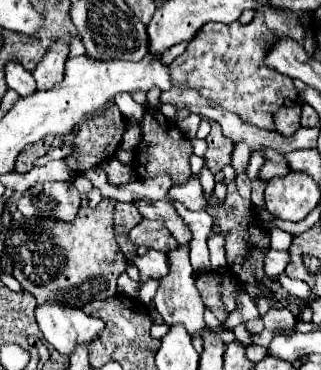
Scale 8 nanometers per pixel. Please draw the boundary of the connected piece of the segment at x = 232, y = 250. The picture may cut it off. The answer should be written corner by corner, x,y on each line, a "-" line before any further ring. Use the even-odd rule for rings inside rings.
224,181
228,185
228,193
226,193
226,203
224,205
218,205
216,197
208,197
208,201
214,205
212,209
208,209
210,215
214,215
216,219
216,225
214,225
214,233
222,231
226,235
226,257
228,257
228,265
232,269
232,273
236,275
236,279
248,289
248,293
254,297
268,297
272,307
288,307
294,315
298,315
298,307
304,305
302,299
296,299
292,295
286,293
286,289
278,283
276,277
268,277
264,273
264,255
268,253
270,249
270,239
268,239
268,233
264,233
264,229
256,225
248,225
248,211
250,215
256,215
256,209
250,205
248,199
242,199
236,191
236,183
234,181

